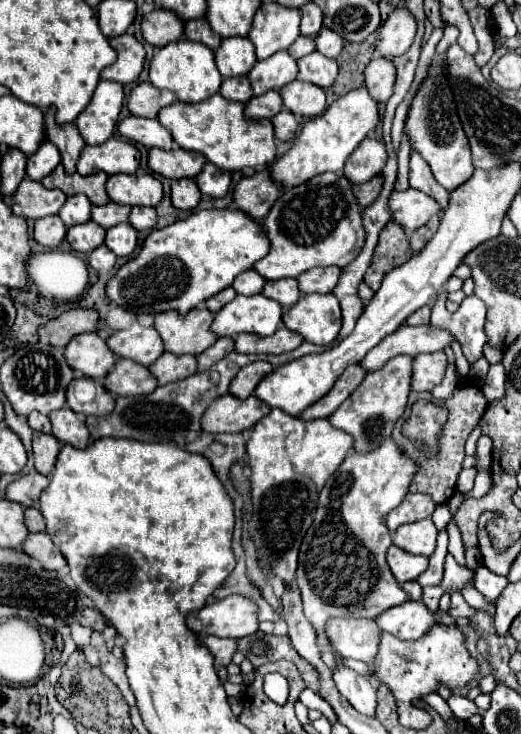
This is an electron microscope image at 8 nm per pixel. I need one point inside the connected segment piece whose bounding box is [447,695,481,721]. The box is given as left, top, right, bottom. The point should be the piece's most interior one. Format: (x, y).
(464, 708)

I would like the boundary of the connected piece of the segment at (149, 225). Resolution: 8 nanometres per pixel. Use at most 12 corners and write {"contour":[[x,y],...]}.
{"contour":[[133,207],[129,223],[137,231],[153,229],[153,207]]}

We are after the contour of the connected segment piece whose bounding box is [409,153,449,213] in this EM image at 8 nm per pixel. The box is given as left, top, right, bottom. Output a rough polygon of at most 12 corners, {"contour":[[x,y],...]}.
{"contour":[[411,153],[409,185],[435,199],[441,213],[449,193],[433,181],[429,165]]}

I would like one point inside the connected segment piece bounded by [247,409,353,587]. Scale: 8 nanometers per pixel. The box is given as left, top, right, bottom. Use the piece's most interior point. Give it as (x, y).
(290, 460)

